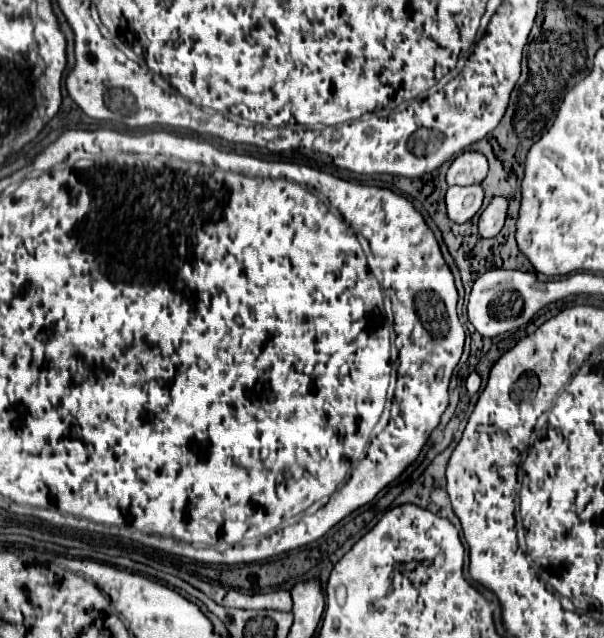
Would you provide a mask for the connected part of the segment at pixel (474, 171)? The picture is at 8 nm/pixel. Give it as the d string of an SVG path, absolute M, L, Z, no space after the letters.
M464 151L452 161L446 173L446 183L448 185L476 185L484 181L486 173L488 173L486 157L476 151Z

